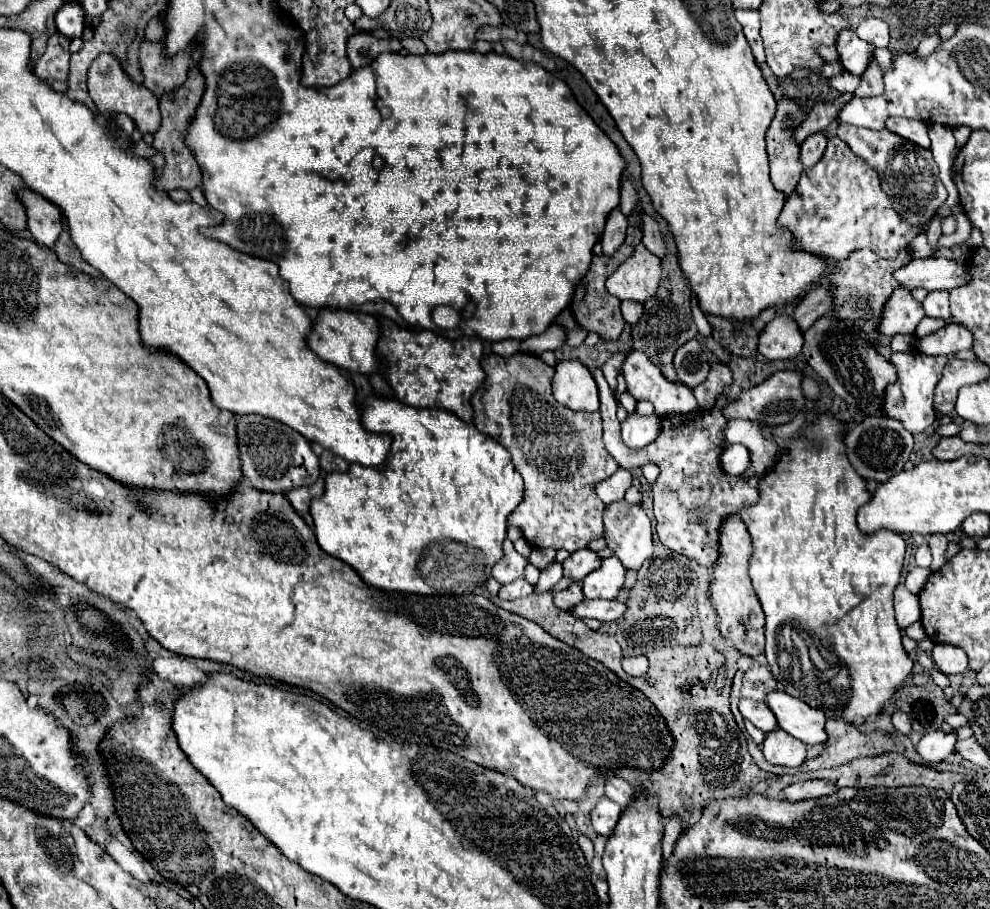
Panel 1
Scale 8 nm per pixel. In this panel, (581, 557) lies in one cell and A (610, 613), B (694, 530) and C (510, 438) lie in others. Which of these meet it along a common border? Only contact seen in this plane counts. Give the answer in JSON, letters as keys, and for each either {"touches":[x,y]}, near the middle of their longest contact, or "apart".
{"A":"apart","B":"apart","C":{"touches":[578,549]}}

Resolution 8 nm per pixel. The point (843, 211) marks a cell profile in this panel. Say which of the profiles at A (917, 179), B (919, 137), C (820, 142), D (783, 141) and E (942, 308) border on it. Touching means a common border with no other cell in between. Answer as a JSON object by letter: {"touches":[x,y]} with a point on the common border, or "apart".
{"A":{"touches":[879,182]},"B":"apart","C":{"touches":[820,158]},"D":{"touches":[795,187]},"E":"apart"}

